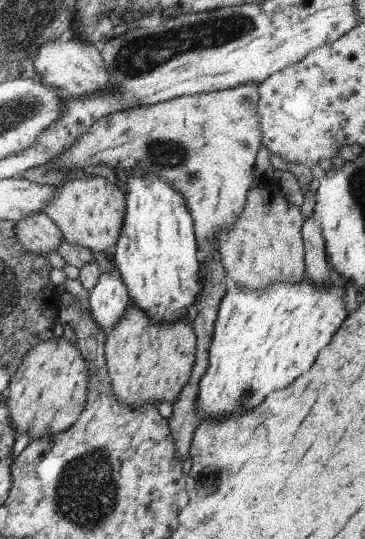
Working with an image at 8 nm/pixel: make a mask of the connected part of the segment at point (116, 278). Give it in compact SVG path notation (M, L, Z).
M113 259L110 260L113 268L105 274L99 275L97 286L91 290L87 300L93 322L104 333L115 328L115 324L121 318L125 318L123 314L127 312L131 304L121 273L117 270Z

